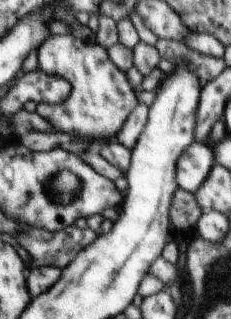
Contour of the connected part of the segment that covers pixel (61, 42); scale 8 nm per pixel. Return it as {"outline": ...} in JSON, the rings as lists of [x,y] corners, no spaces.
{"outline":[[[70,34],[50,35],[38,47],[37,61],[44,73],[64,77],[70,83],[71,91],[66,101],[58,105],[39,103],[35,112],[62,133],[80,135],[90,140],[113,141],[139,101],[128,83],[126,72],[115,67],[106,48],[95,40],[85,42]]]}

